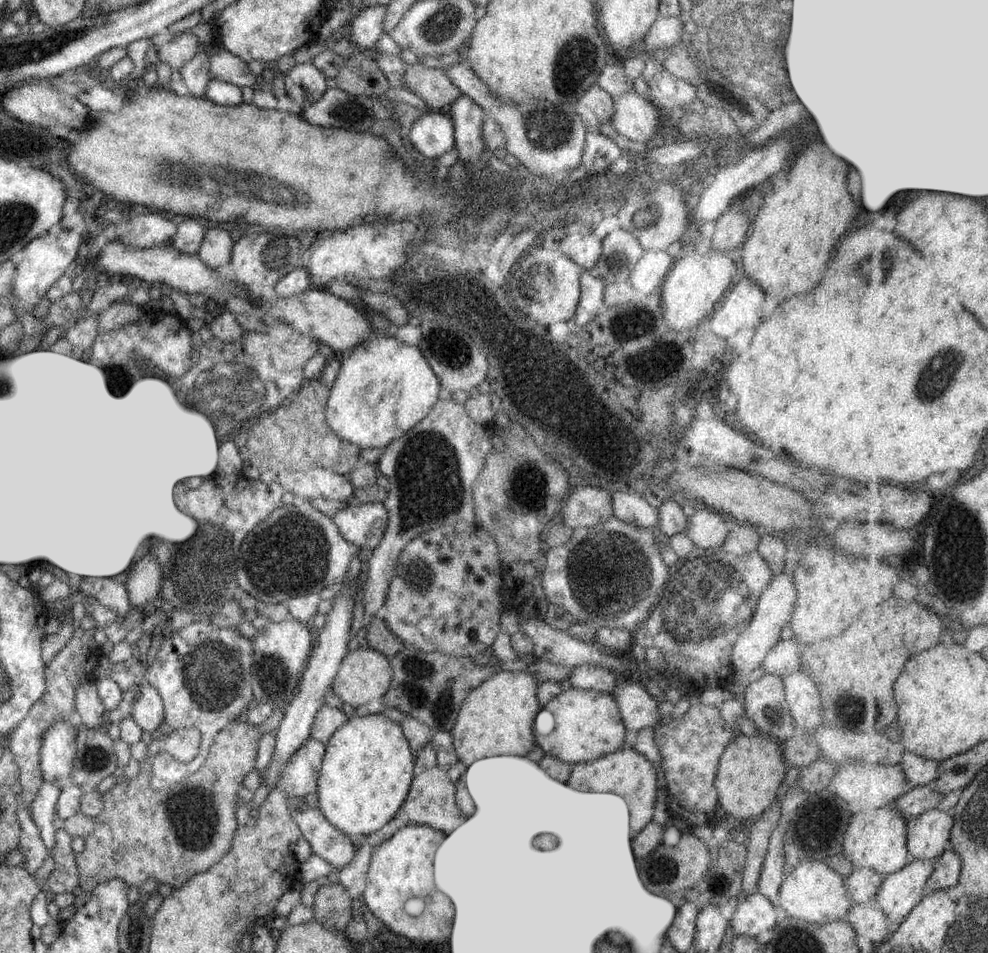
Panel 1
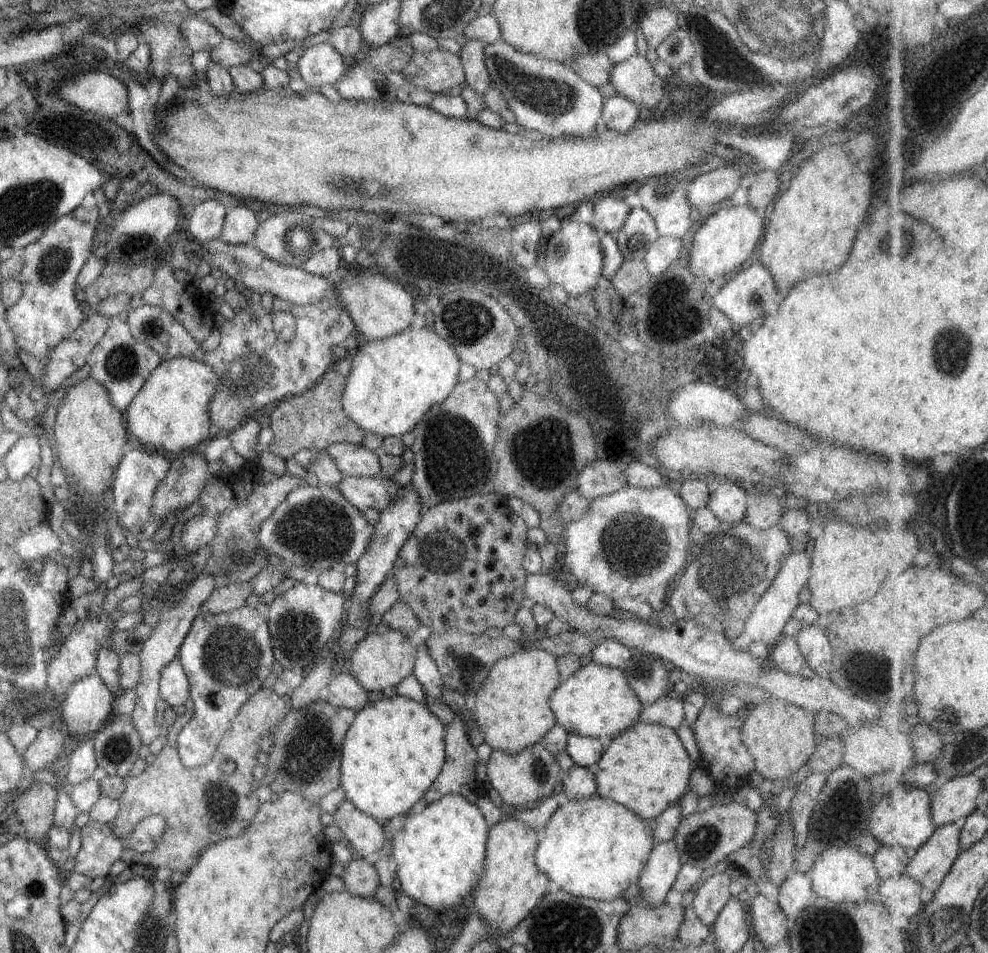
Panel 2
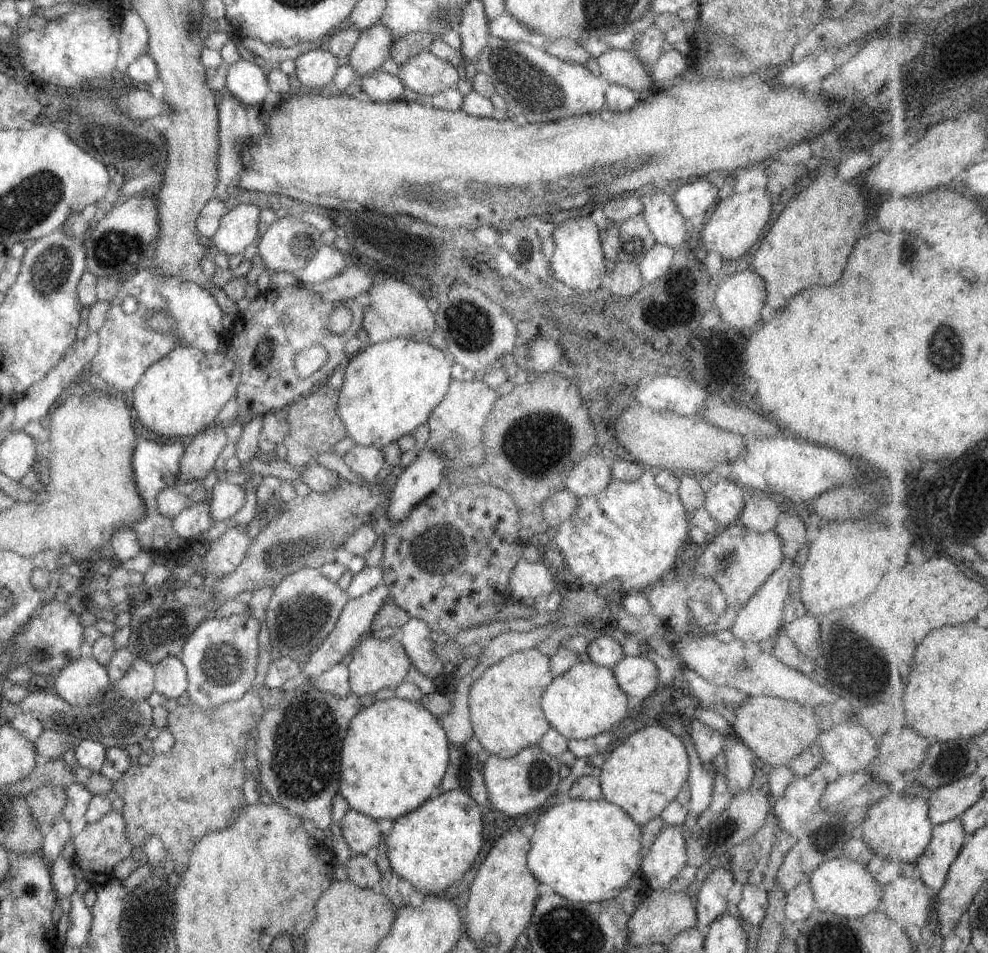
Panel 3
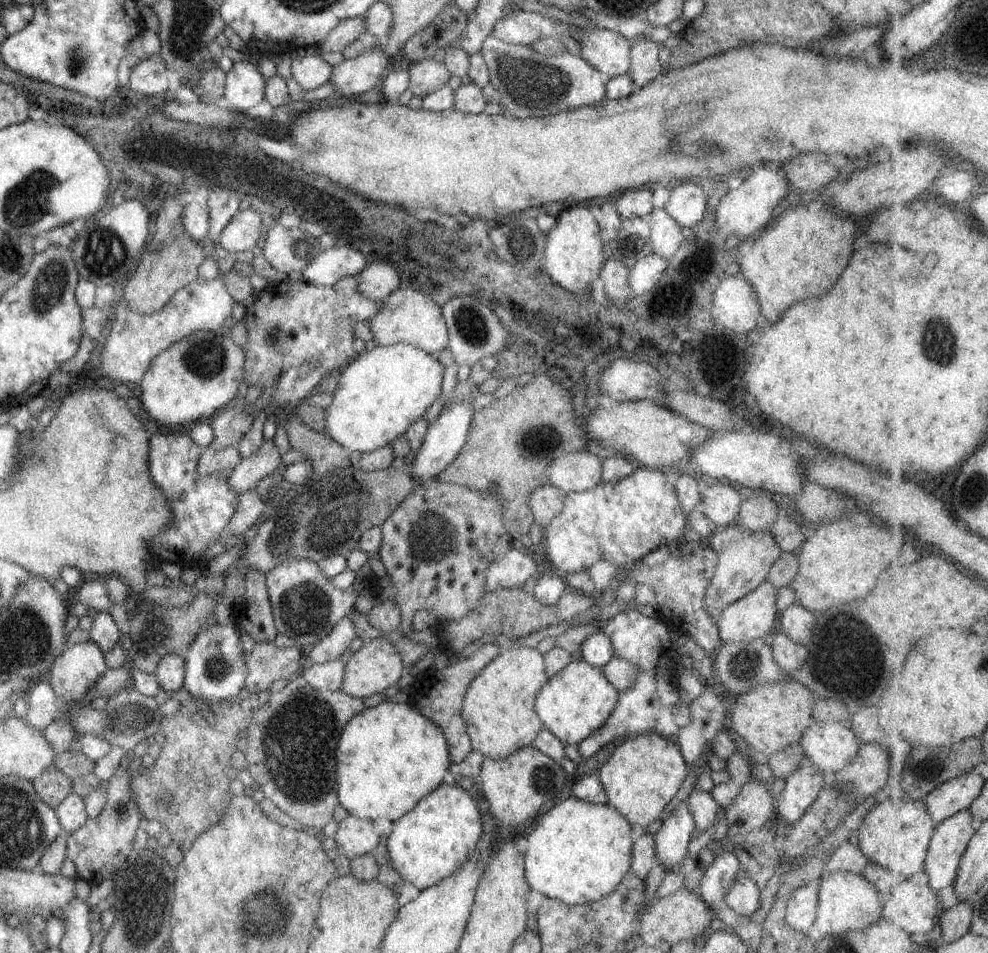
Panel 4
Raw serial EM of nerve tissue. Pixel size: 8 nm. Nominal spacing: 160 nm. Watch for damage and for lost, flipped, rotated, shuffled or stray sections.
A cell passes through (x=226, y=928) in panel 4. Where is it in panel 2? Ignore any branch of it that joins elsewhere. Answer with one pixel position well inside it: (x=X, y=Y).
(x=240, y=887)

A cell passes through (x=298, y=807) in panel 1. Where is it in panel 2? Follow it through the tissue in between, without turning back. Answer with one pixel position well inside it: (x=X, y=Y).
(x=367, y=835)

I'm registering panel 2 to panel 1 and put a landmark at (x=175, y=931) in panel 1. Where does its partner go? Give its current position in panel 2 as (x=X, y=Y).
(x=204, y=912)

